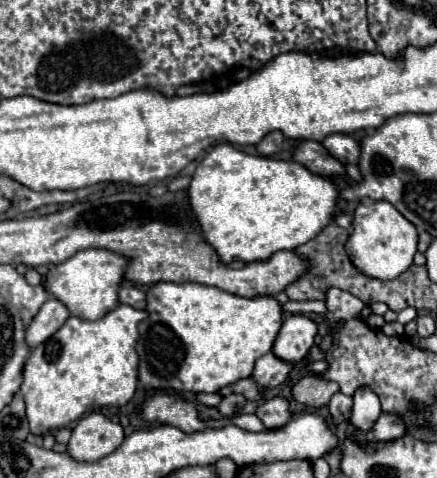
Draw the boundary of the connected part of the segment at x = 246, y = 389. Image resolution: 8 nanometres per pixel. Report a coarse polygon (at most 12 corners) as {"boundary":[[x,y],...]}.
{"boundary":[[241,379],[217,391],[219,395],[241,393],[247,399],[261,399],[257,383]]}

